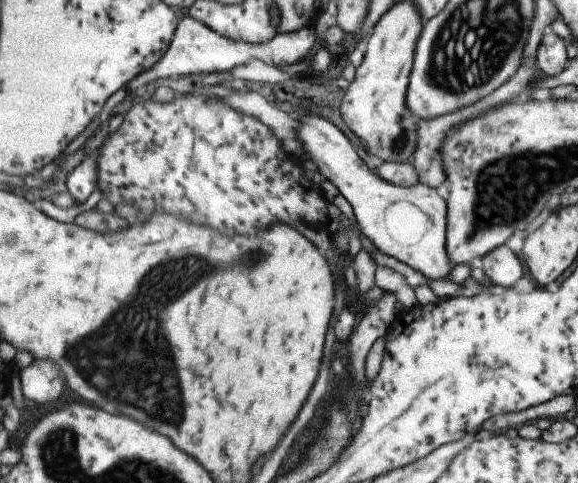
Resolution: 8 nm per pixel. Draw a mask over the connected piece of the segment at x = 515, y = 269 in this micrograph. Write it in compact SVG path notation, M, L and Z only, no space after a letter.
M502 244L489 250L476 263L494 285L507 290L522 276L522 264L508 246Z

